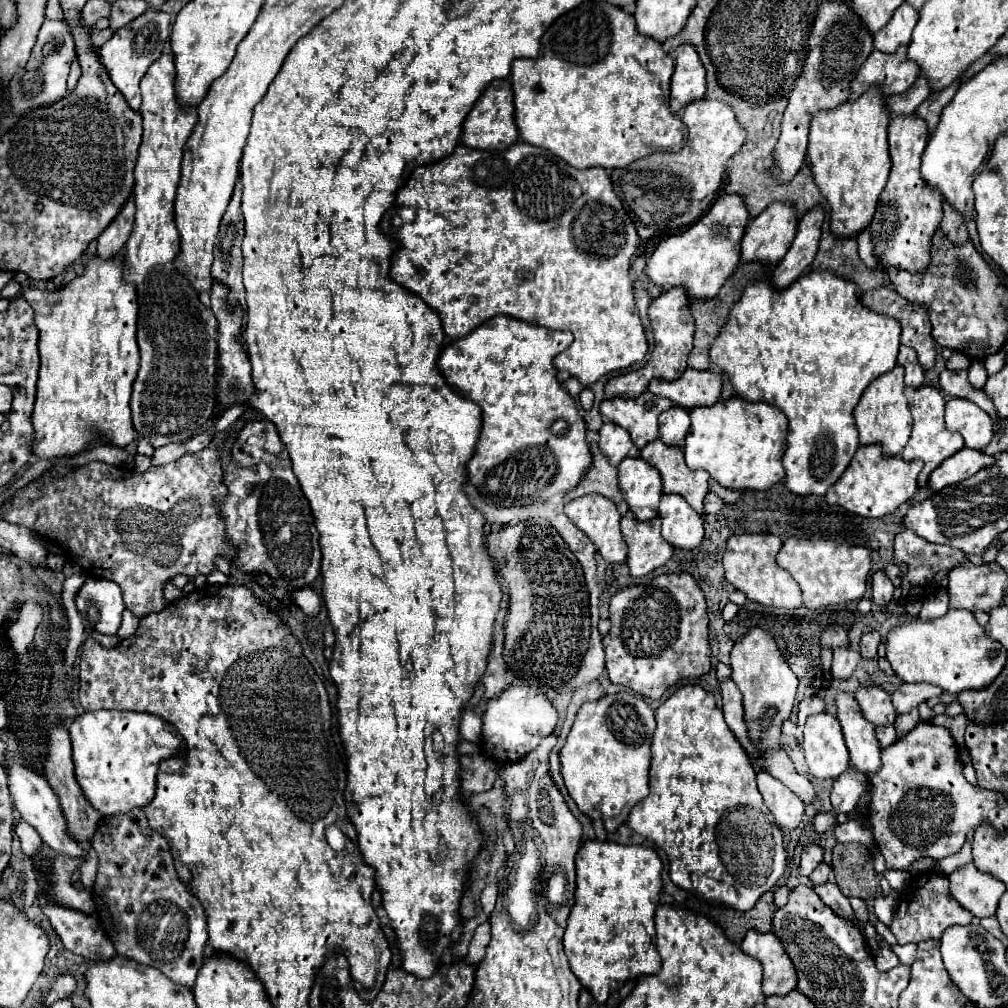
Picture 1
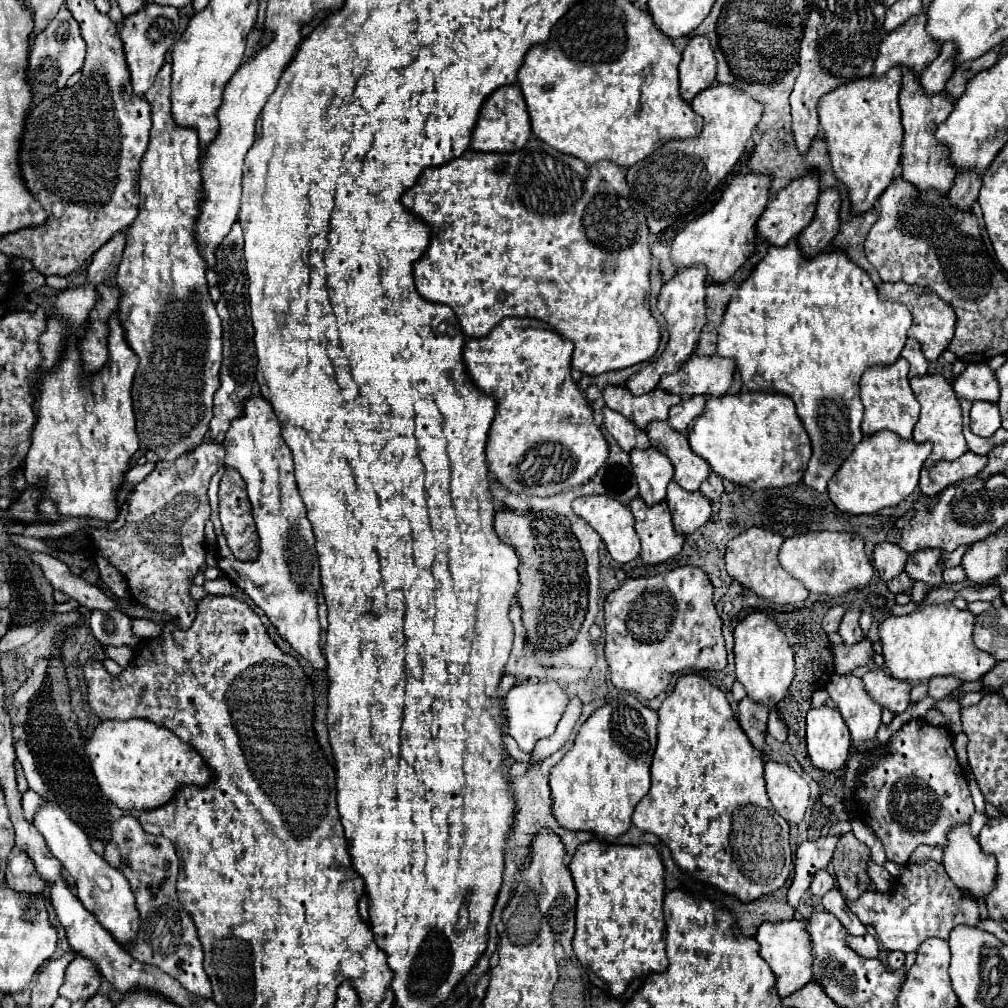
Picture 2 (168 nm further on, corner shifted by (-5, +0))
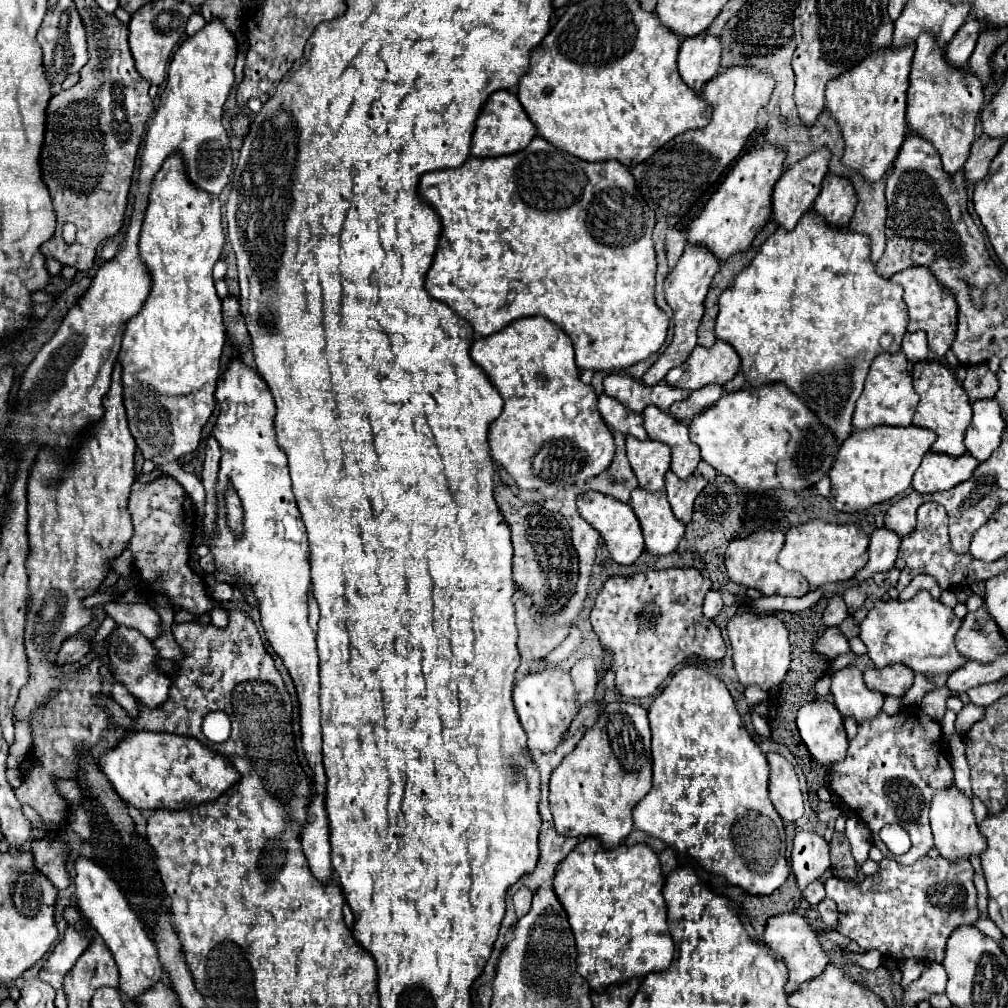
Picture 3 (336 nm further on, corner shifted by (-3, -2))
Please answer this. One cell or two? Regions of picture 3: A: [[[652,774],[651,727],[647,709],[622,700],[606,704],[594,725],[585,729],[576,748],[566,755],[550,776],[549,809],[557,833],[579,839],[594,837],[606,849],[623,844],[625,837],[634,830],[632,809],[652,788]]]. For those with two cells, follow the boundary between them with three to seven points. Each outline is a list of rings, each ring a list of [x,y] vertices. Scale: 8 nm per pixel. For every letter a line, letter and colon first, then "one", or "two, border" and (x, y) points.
A: one

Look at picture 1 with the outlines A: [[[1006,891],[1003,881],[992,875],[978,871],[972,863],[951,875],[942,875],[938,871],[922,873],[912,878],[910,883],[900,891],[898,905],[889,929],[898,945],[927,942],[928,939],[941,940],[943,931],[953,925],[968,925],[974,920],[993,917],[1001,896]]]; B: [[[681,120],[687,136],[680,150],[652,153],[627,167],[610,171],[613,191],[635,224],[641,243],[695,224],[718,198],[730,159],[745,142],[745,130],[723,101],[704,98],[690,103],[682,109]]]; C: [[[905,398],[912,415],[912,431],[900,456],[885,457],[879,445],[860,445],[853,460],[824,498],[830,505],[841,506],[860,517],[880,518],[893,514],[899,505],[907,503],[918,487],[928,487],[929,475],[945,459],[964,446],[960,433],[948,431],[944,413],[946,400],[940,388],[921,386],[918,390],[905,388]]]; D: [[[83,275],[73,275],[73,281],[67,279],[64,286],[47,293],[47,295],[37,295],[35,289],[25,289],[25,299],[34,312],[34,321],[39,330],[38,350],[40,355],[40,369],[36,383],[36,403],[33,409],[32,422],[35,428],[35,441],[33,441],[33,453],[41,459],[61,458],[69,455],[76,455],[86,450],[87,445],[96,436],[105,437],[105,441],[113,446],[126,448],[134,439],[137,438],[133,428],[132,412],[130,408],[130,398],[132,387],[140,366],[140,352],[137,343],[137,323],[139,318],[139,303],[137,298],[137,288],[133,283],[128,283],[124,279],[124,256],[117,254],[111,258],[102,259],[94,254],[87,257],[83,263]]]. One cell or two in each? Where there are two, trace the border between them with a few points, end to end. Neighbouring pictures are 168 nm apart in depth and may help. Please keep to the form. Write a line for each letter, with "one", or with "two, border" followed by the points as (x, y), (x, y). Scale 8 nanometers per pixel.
A: two, border (948, 876), (947, 882), (950, 894), (972, 914), (974, 919)
B: one
C: two, border (900, 455), (904, 460), (918, 458), (923, 463), (917, 476), (918, 486)
D: one

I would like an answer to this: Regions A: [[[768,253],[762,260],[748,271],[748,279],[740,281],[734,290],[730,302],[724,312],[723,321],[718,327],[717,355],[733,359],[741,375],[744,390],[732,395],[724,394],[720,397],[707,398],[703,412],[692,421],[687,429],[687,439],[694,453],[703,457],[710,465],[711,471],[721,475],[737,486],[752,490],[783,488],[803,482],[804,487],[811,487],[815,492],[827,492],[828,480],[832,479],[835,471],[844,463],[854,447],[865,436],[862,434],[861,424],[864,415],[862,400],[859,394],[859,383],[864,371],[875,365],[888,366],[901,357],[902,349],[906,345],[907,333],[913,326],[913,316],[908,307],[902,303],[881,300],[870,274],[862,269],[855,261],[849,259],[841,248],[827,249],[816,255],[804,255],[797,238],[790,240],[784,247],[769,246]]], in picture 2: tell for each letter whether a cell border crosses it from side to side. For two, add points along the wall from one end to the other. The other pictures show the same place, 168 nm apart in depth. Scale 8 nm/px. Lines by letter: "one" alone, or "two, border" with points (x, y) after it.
A: two, border (744, 389), (784, 392), (793, 401), (811, 445), (811, 456), (801, 481)

